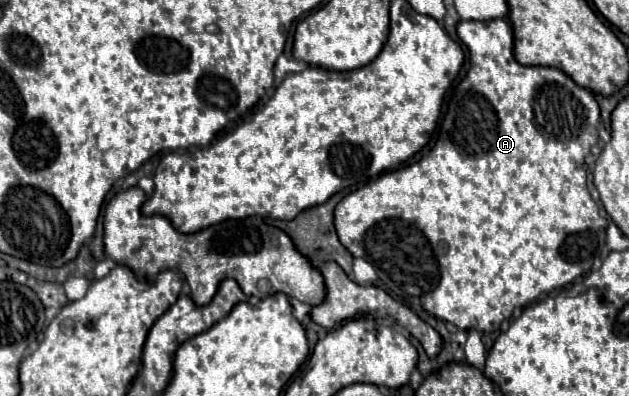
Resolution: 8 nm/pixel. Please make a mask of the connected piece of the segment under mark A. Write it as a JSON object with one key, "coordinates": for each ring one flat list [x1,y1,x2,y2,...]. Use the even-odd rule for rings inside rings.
{"coordinates":[[503,20,489,22,459,22,457,36,469,50,469,74,455,86,455,90,447,96,445,114,439,124,437,140,433,148,415,164,403,166,399,170,385,172,365,184,363,188,347,194,335,206,335,230,341,244,357,258,367,260,377,268,379,278,391,290,391,296,407,306,417,306,417,302,445,322,453,322,461,330,479,330,479,332,495,332,501,324,513,314,515,308,527,306,537,300,539,294,549,292,553,288,565,286,573,282,583,272,591,270,595,260,603,254,607,256,605,246,605,230,607,220,599,216,599,208,593,202,587,190,587,172,585,172,585,156,591,152,591,146,597,144,597,122,599,122,599,104,593,94,581,86,577,86,565,72,549,66,521,66,513,58,513,32,511,26]]}

